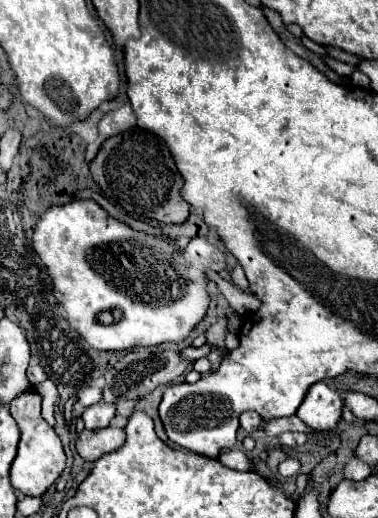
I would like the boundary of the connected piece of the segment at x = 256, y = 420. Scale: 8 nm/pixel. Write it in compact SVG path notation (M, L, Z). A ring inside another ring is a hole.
M249 410L249 412L243 412L243 414L241 414L239 422L241 422L241 428L243 428L247 434L251 434L251 432L255 432L255 430L261 426L263 420L261 420L261 416L259 416L257 412Z

